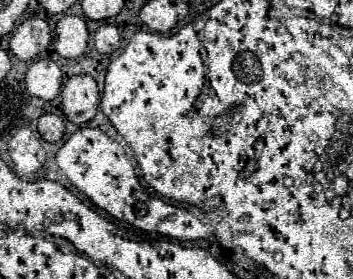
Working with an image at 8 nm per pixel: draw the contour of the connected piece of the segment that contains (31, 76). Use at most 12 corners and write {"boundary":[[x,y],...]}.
{"boundary":[[54,60],[28,66],[25,86],[42,100],[58,96],[62,72]]}

